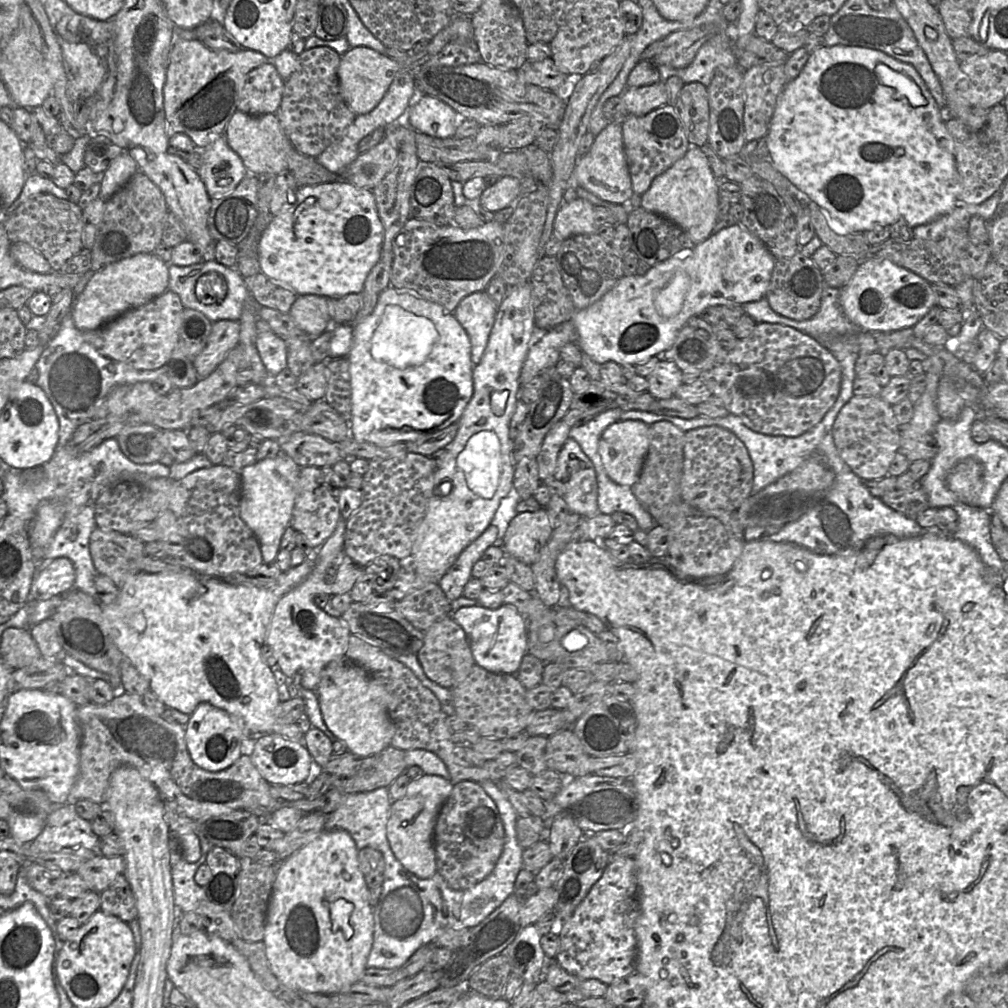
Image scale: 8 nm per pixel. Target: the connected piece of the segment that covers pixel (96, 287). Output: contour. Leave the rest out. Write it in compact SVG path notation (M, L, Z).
M140 253L94 272L83 292L75 296L72 318L81 331L100 328L126 311L139 307L168 290L168 264L153 253Z

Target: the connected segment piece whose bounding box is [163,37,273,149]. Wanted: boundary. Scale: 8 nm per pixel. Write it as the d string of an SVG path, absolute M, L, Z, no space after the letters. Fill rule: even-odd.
M175 37L163 86L166 136L171 138L182 133L193 141L197 149L207 148L224 135L229 120L237 111L239 93L247 73L272 62L273 59L256 51L212 50L198 39Z

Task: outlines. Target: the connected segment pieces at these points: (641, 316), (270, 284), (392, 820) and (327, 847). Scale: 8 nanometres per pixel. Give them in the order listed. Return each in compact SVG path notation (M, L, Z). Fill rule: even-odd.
M739 224L724 228L683 252L651 267L644 275L623 276L598 301L587 308L575 310L571 320L578 333L575 344L579 349L598 364L615 362L635 366L668 350L689 318L700 315L707 307L741 305L766 296L775 259L761 241Z
M262 272L246 279L244 283L259 306L269 307L282 313L289 313L297 295L288 285L271 280Z
M424 774L413 779L404 797L393 801L387 823L387 839L397 860L420 879L429 879L436 872L434 827L439 811L449 797L453 783L441 776Z
M323 831L276 871L264 944L272 972L288 988L343 994L360 981L367 968L374 938L374 908L369 903L358 853L347 831Z

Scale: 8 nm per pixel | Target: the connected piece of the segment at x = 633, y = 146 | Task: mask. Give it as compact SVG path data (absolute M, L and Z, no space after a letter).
M668 104L643 116L628 114L621 130L632 190L638 195L645 193L654 178L665 172L690 148L679 116L675 108Z

